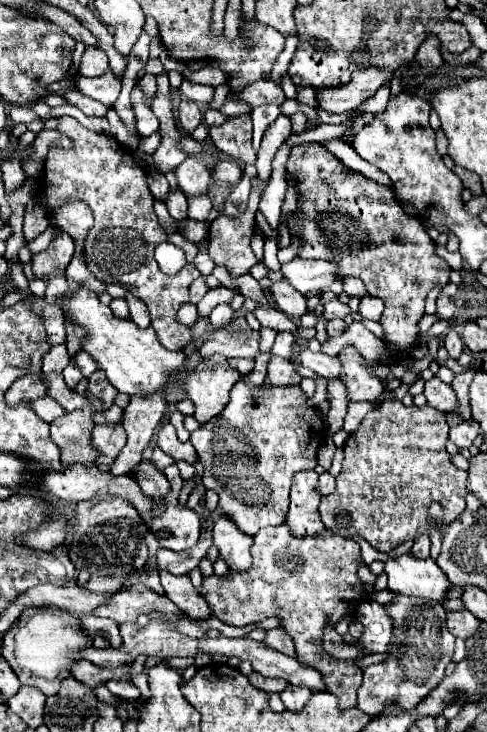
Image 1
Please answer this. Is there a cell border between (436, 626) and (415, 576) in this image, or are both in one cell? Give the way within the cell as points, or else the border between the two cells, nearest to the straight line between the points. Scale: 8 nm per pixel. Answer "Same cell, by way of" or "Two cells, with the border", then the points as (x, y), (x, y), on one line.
Two cells, with the border (394, 593), (400, 593), (405, 594), (406, 596), (420, 597), (430, 599), (431, 601), (440, 602)

